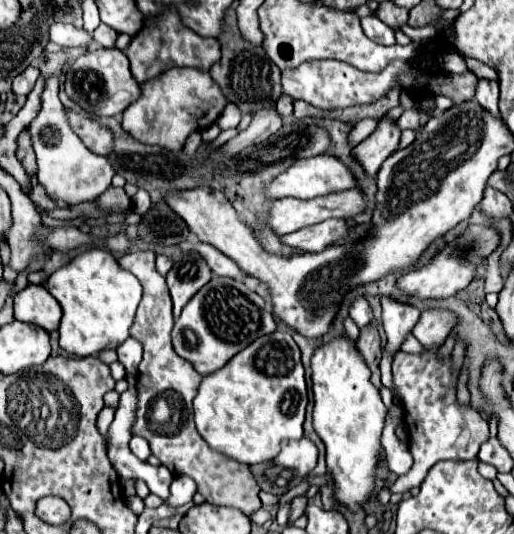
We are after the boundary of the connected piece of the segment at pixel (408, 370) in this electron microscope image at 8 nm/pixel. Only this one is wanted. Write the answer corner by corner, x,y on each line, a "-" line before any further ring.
437,348
423,350
421,354
399,352
393,360
393,384
403,400
405,430
409,434
409,448
413,466
409,474
399,476
391,492
407,492
419,486
433,464
439,460
471,460
476,458
481,445
489,438
488,422
471,406
461,408
455,398
455,380
451,376
451,360
437,360

